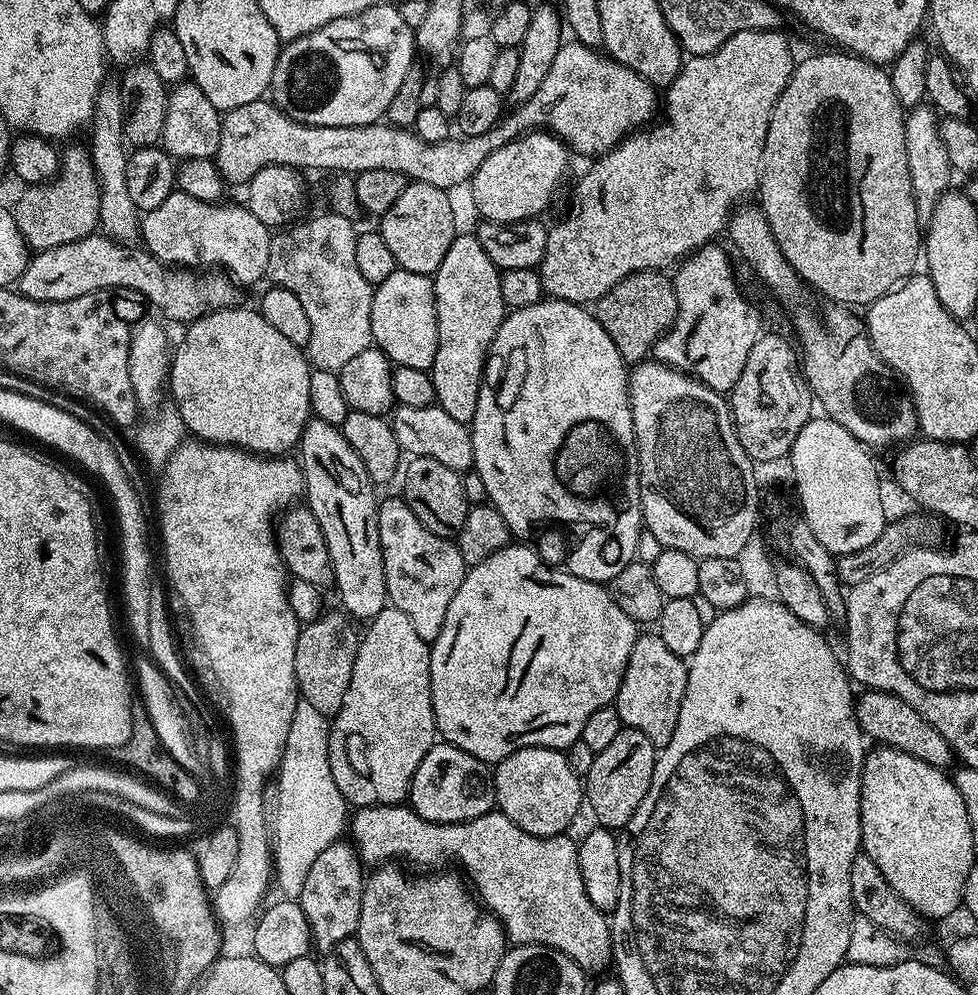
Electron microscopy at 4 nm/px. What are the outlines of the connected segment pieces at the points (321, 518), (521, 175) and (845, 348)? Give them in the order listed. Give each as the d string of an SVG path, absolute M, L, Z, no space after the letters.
M315 418L309 419L300 435L299 452L298 463L304 472L306 507L312 511L314 518L318 518L318 526L326 538L326 546L330 550L334 592L340 595L341 605L339 604L339 607L353 621L373 620L389 603L386 590L386 570L382 562L382 546L378 538L377 489L372 483L370 474L366 474L366 466L362 466L358 454L354 454L354 446L350 446L350 442L346 442L343 431L330 426L330 422L322 422Z
M547 130L525 132L514 142L494 150L470 181L472 204L485 221L493 224L513 224L519 220L539 217L548 208L556 183L568 172L570 149L558 136Z
M832 306L832 309L825 314L824 320L820 316L815 316L812 312L800 312L796 316L796 336L800 339L798 342L799 351L802 353L802 367L804 370L804 379L808 382L808 389L812 391L813 397L822 407L823 415L829 420L838 422L838 426L846 426L846 430L850 430L850 434L854 434L854 438L858 438L860 443L867 446L869 449L877 450L876 448L888 448L891 444L895 446L903 445L905 442L911 441L917 435L918 425L916 423L916 408L912 405L912 397L907 395L902 387L901 381L897 379L891 368L888 367L886 361L881 358L874 350L874 346L868 341L867 331L862 330L862 320L855 316L855 311L849 310L844 306Z

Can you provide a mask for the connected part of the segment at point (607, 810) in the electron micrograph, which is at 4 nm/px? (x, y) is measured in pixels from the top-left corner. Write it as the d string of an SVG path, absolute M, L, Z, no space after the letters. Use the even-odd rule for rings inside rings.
M621 727L618 738L606 746L606 750L596 753L594 766L583 777L582 787L586 801L594 808L599 827L609 830L623 830L630 822L634 810L642 806L646 790L654 778L654 766L658 749L642 734L642 730Z

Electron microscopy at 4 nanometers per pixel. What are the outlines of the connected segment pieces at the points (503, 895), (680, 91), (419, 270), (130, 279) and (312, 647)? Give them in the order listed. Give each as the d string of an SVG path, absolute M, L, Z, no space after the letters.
M403 803L375 804L374 806L366 806L365 808L356 808L350 816L350 836L351 832L351 843L354 845L357 854L360 855L360 863L365 866L383 866L389 862L403 862L405 865L413 864L416 867L413 869L416 870L436 870L441 866L447 865L444 864L447 860L456 859L468 871L469 877L467 876L467 879L470 881L471 887L474 889L475 895L478 897L481 905L487 908L499 920L500 925L504 928L505 937L513 945L541 944L547 948L553 948L562 954L566 954L579 968L583 968L585 973L588 974L600 972L607 964L609 967L613 963L610 920L605 913L598 910L598 906L594 906L594 902L590 902L590 897L586 895L586 886L582 882L582 870L578 866L578 844L571 835L535 836L534 834L526 834L526 830L522 830L517 824L510 822L510 818L506 818L506 814L499 810L487 812L478 818L467 820L461 824L435 824L429 820L423 820L417 812L413 812L411 807L405 806Z
M742 30L734 34L718 50L714 50L705 56L688 56L680 65L680 73L674 78L674 82L667 85L665 94L662 96L662 116L664 121L652 129L652 126L645 126L632 135L627 136L624 141L617 144L609 152L603 152L601 156L595 157L588 168L588 173L576 184L576 193L572 200L576 203L576 209L569 214L565 220L560 220L549 227L546 238L546 254L542 254L542 262L538 269L540 274L540 285L544 287L545 293L554 300L569 300L572 304L581 306L591 305L602 298L607 291L610 291L616 283L622 282L632 272L668 270L679 265L685 256L692 255L705 244L711 244L717 238L716 235L727 229L728 221L734 209L741 202L747 201L748 196L757 191L760 186L760 163L764 157L766 146L766 130L770 122L770 114L782 94L782 90L790 82L794 59L792 60L792 48L788 40L783 36L783 31L769 30L759 32L758 30Z
M410 182L402 194L398 194L398 202L394 202L394 206L390 206L390 210L379 217L379 234L386 238L386 246L390 246L399 267L414 274L432 276L438 266L442 266L442 258L446 258L446 250L450 250L450 242L454 242L458 234L456 212L448 196L451 195L438 186L430 186L426 182Z
M93 234L78 242L66 242L66 246L41 248L29 259L26 270L22 270L18 281L18 291L26 298L38 302L66 302L70 298L91 296L103 293L103 288L133 288L141 292L158 311L161 317L169 316L172 320L191 322L208 312L217 312L219 308L235 308L241 303L241 285L231 276L220 270L193 270L183 266L169 266L154 258L143 247L129 246L103 234Z
M325 611L316 621L305 623L298 634L294 650L294 674L296 687L303 703L314 706L318 714L334 717L342 710L342 698L350 686L350 674L354 674L354 658L358 643L353 621L343 611Z

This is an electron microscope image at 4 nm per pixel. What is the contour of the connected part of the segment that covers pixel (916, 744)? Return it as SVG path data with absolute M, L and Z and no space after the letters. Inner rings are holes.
M865 689L862 694L854 703L855 714L865 737L871 741L876 740L874 742L883 747L902 750L903 753L910 754L935 768L947 769L951 767L949 766L951 763L952 765L955 763L955 752L946 742L946 738L943 738L930 722L926 722L918 710L914 710L912 706L889 692Z

